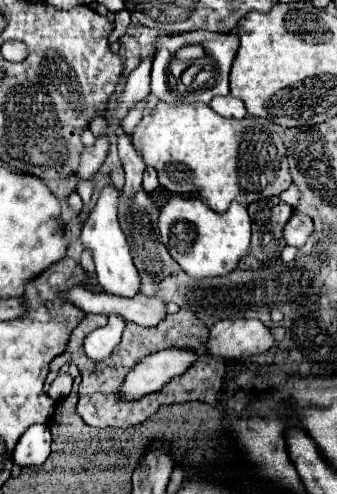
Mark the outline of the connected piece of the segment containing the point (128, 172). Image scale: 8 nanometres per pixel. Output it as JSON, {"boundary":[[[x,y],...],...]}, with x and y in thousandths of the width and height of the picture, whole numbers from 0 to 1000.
{"boundary":[[[359,269],[353,273],[353,322],[371,346],[371,379],[365,391],[371,399],[395,399],[407,391],[407,383],[418,383],[418,358],[430,346],[430,326],[424,314],[407,306],[407,298],[395,294],[395,281],[383,269]]]}

